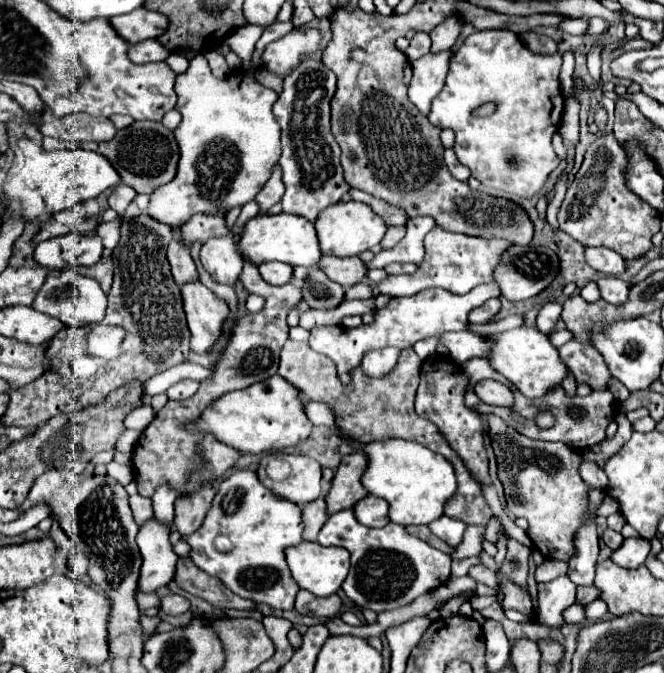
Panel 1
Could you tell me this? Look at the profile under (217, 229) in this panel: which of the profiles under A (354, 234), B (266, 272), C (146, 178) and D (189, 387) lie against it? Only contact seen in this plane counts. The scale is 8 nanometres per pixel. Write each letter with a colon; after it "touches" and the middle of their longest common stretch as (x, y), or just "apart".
A: apart
B: apart
C: apart
D: apart

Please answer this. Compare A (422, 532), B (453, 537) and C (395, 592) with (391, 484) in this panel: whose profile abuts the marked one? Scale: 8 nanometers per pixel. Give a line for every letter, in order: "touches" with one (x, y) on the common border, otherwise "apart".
A: touches (417, 524)
B: touches (434, 520)
C: touches (397, 523)

